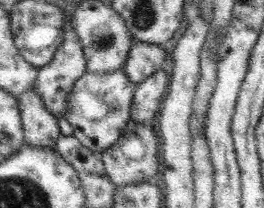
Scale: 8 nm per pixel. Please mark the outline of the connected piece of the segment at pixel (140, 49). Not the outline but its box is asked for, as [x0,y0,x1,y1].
[122,41,166,85]

